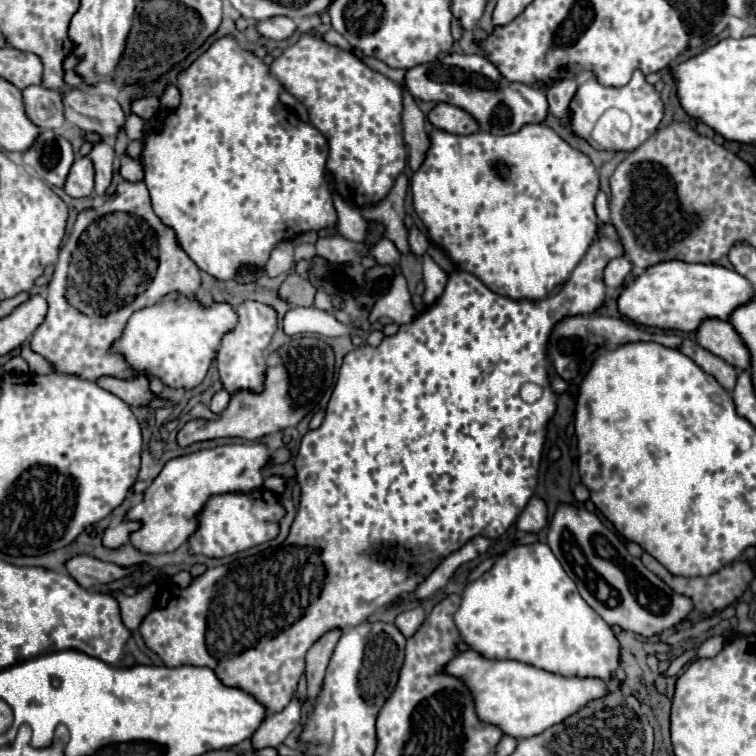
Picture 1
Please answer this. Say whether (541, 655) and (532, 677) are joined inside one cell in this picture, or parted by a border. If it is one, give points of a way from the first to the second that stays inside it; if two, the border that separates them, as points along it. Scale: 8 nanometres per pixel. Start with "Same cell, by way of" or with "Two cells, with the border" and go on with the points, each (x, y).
Two cells, with the border (497, 659), (518, 660), (519, 662), (525, 662), (525, 664), (532, 664), (537, 668), (547, 670), (547, 672), (560, 674), (561, 676), (576, 676)

